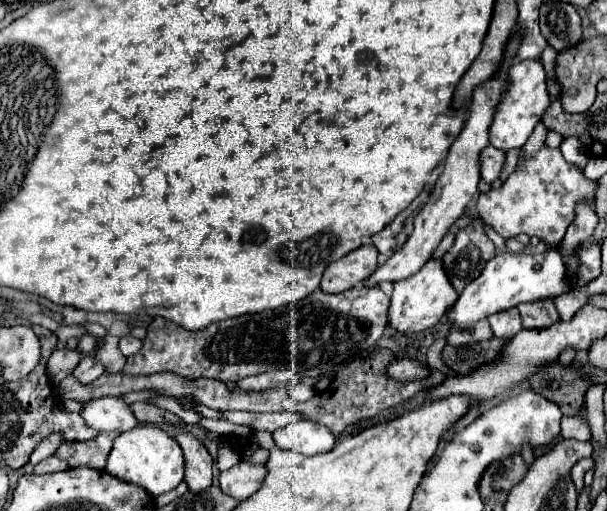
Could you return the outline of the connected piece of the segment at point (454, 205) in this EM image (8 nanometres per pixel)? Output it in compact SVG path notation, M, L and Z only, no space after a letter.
M500 69L500 73L496 77L492 77L490 81L486 81L484 85L480 85L474 91L468 121L466 121L462 133L458 135L458 139L450 147L450 153L446 157L444 173L438 177L436 187L430 195L430 199L428 199L428 203L420 209L420 213L414 219L414 231L410 233L406 243L382 267L376 269L374 279L370 279L372 285L378 285L380 281L400 281L400 279L406 279L406 277L418 273L422 269L422 265L430 259L432 251L438 247L442 237L446 235L448 227L458 221L458 217L464 213L466 205L478 195L478 189L476 189L476 185L480 181L478 155L488 145L490 121L494 117L494 111L496 111L496 105L502 97L504 87L506 87L506 69Z

